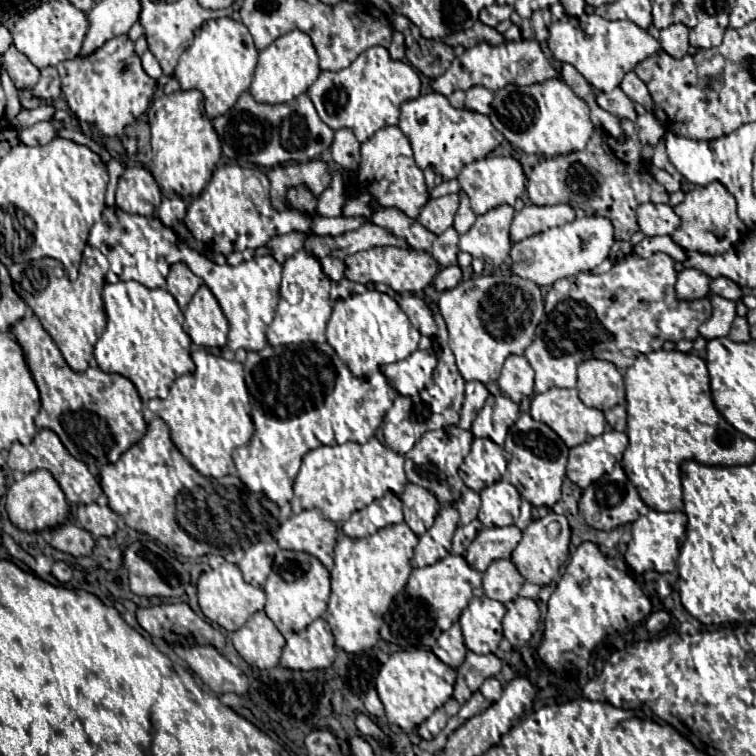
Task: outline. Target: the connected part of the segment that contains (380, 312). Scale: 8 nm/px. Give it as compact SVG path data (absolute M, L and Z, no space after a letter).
M367 290L363 294L353 294L347 300L337 300L327 322L325 336L355 376L365 376L383 364L407 358L418 349L421 338L420 332L409 322L395 298L377 290Z

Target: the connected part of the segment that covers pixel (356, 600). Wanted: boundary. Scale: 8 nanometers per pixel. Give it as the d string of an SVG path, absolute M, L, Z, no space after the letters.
M405 522L381 528L367 538L349 538L343 534L337 540L335 566L331 570L331 600L323 618L329 622L339 648L345 652L361 652L379 642L383 614L405 588L413 570L415 546L417 536Z

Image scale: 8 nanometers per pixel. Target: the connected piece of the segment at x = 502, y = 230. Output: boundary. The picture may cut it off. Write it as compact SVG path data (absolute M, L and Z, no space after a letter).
M495 206L493 210L477 216L469 232L461 234L459 250L469 252L487 264L501 266L509 258L509 224L513 220L513 206Z

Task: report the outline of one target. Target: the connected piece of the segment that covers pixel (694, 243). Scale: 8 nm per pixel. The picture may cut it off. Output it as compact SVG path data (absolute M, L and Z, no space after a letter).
M721 182L697 186L695 190L687 192L685 200L675 208L675 214L681 218L681 226L671 238L685 250L697 250L703 254L723 254L745 232L745 224L737 216L735 198Z

